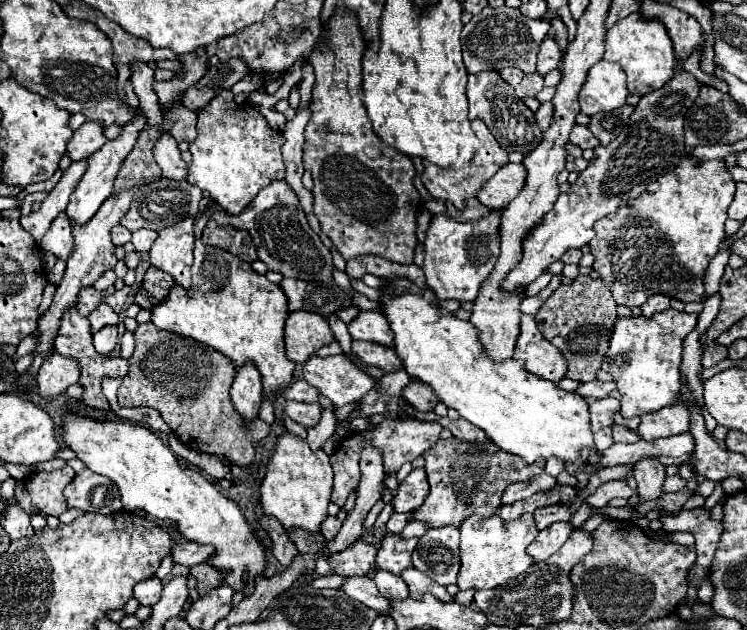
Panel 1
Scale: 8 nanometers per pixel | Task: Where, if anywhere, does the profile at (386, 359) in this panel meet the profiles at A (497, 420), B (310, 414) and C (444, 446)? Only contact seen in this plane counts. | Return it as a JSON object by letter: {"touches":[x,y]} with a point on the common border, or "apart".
{"A":{"touches":[399,357]},"B":"apart","C":"apart"}

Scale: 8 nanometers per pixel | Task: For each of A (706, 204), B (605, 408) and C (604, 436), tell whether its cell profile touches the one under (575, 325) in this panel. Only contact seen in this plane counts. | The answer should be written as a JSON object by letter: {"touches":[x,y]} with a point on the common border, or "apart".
{"A":{"touches":[609,290]},"B":"apart","C":"apart"}

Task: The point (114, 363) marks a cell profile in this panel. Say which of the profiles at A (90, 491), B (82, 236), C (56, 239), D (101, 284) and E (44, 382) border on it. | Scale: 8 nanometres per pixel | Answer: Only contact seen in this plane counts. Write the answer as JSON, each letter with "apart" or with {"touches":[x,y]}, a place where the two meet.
{"A":"apart","B":{"touches":[59,327]},"C":"apart","D":"apart","E":{"touches":[71,358]}}

